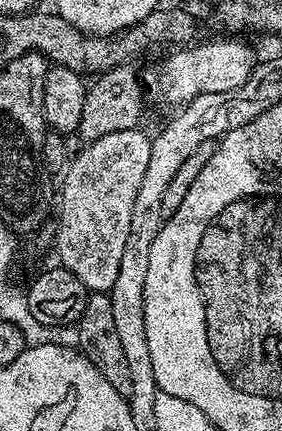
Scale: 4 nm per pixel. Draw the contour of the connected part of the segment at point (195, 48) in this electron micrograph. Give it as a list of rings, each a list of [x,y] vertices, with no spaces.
[[[225,36],[218,42],[206,40],[196,45],[186,45],[184,48],[174,49],[161,62],[158,70],[144,71],[143,82],[147,87],[150,99],[162,102],[165,106],[180,108],[195,100],[197,95],[207,92],[231,92],[243,84],[256,69],[259,55],[245,42],[236,42],[236,37]]]

